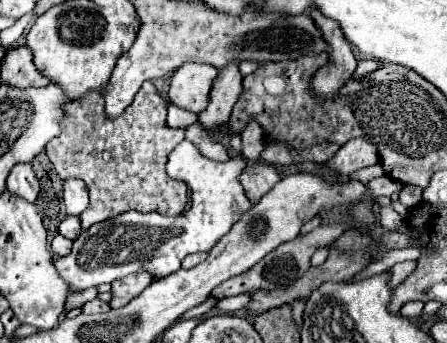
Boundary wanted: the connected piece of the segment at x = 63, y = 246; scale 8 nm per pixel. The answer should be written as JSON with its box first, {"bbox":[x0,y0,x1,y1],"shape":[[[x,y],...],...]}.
{"bbox":[52,235,72,255],"shape":[[[56,235],[54,239],[52,239],[52,251],[56,253],[56,255],[68,255],[70,253],[70,247],[72,247],[72,241],[70,239],[66,239],[66,237],[62,237],[62,235]]]}

